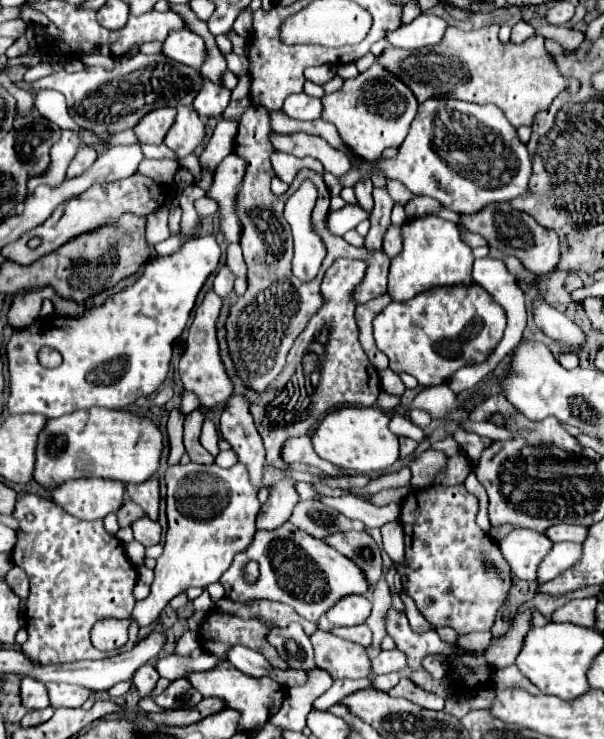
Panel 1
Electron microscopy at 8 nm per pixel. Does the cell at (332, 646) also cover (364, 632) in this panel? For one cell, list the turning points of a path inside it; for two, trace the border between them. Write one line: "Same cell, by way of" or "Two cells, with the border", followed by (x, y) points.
Two cells, with the border (331, 631), (335, 636), (338, 636), (339, 638), (344, 638), (345, 640), (350, 640), (355, 644), (360, 644), (363, 648), (366, 649)

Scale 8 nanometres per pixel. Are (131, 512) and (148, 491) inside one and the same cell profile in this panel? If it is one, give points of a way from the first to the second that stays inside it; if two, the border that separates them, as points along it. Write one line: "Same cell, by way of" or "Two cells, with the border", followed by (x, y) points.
Two cells, with the border (127, 498), (131, 499), (132, 501), (136, 502), (139, 506), (141, 506), (142, 511), (145, 511), (146, 515)

